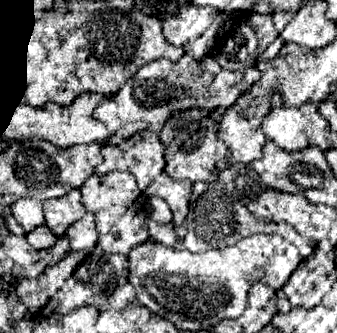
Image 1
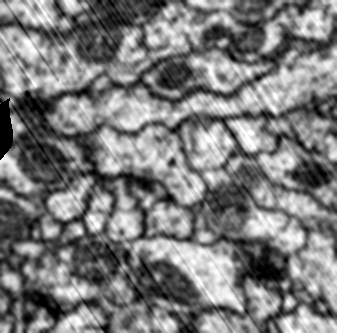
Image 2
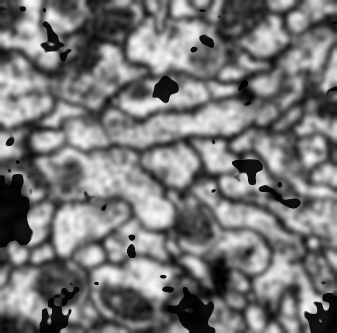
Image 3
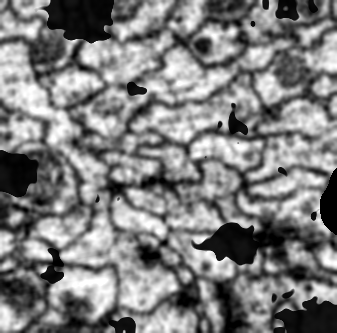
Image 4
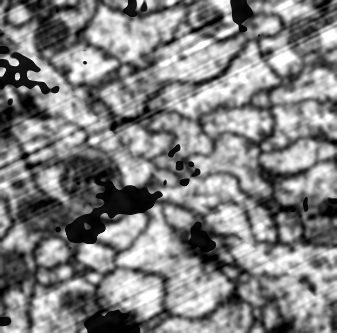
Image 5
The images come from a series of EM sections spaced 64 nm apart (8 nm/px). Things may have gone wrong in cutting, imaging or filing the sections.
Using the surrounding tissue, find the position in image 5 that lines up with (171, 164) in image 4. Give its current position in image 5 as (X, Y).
(187, 138)

